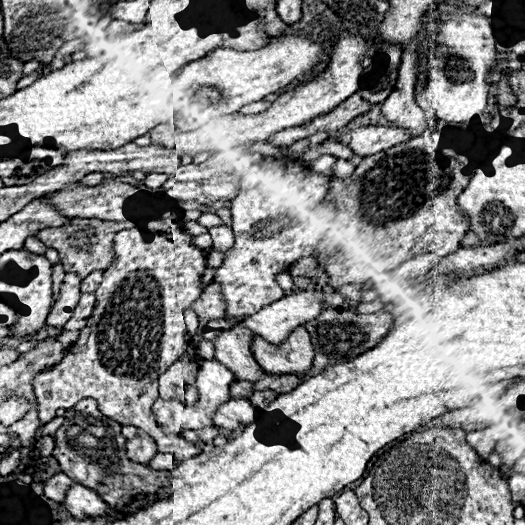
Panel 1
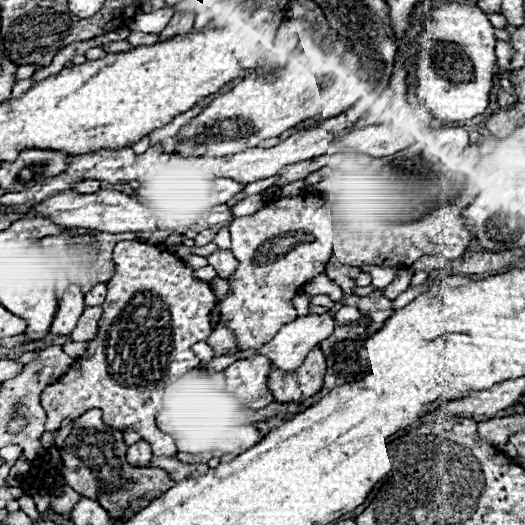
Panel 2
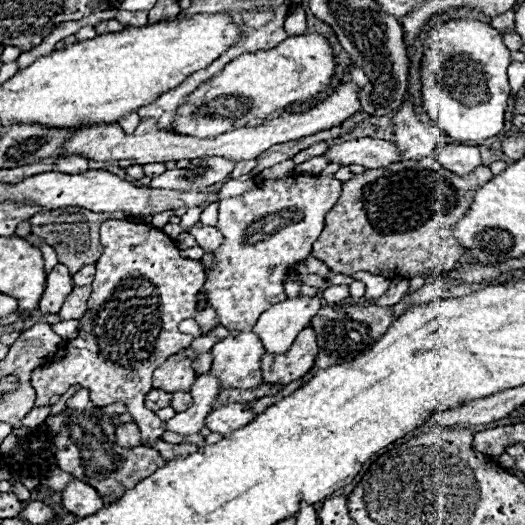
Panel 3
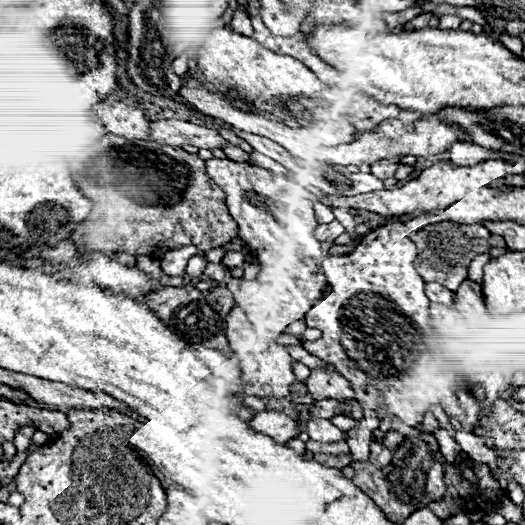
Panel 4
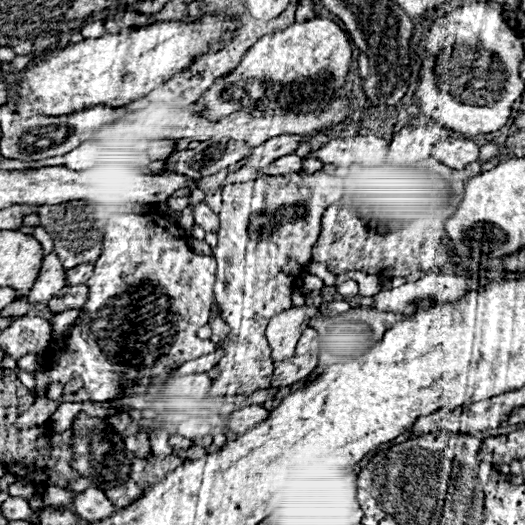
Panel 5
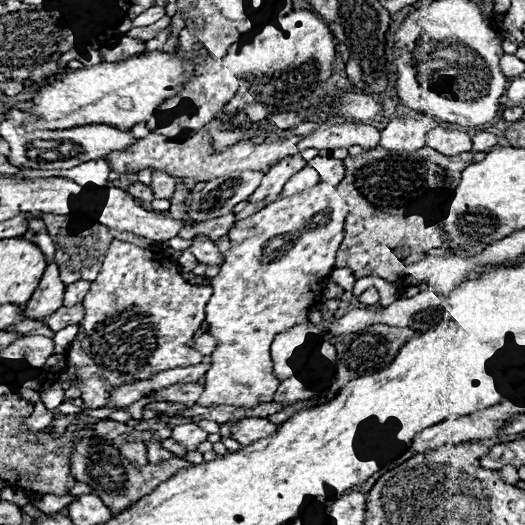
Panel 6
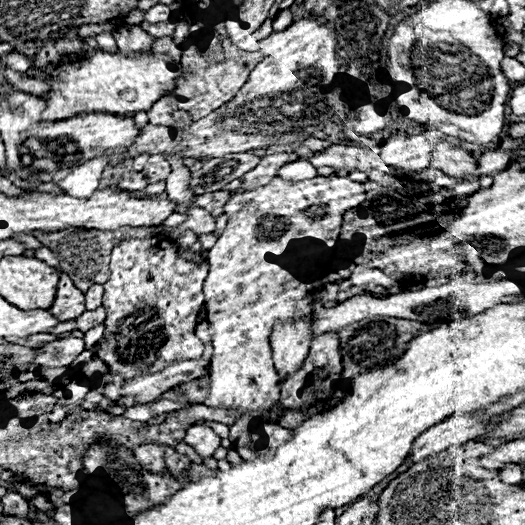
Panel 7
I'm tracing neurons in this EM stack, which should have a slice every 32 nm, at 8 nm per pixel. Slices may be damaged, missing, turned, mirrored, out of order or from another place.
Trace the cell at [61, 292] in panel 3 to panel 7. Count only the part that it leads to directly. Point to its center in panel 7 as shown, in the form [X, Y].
[68, 305]

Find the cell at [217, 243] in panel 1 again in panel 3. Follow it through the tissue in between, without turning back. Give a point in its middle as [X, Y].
[211, 238]

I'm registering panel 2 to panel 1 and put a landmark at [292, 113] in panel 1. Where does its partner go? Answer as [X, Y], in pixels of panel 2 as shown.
[307, 147]

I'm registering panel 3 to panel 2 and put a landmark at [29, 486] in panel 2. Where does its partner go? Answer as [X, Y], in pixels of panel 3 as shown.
[17, 465]

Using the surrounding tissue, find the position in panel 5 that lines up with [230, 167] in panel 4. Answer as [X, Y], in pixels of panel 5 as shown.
[317, 182]

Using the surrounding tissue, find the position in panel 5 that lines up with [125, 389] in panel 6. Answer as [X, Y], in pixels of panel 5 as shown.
[135, 380]

